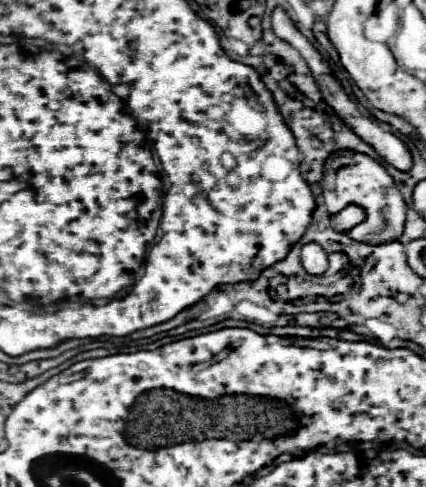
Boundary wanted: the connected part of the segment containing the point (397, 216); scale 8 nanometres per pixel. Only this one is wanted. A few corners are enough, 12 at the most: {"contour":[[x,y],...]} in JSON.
{"contour":[[352,151],[326,161],[330,215],[348,203],[366,221],[348,231],[380,245],[404,231],[406,203],[378,161]]}

